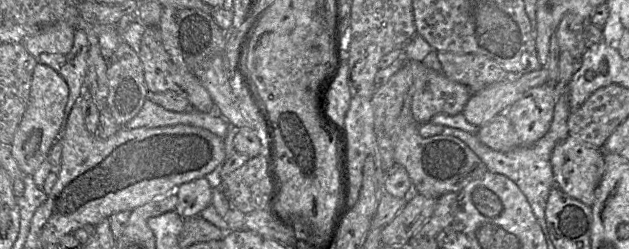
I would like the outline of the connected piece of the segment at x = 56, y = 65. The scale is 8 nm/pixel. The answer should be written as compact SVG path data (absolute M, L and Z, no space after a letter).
M75 30L71 51L66 54L42 53L38 62L53 68L66 81L69 87L68 101L60 128L58 139L62 135L69 114L84 90L88 72L89 41L83 30Z

